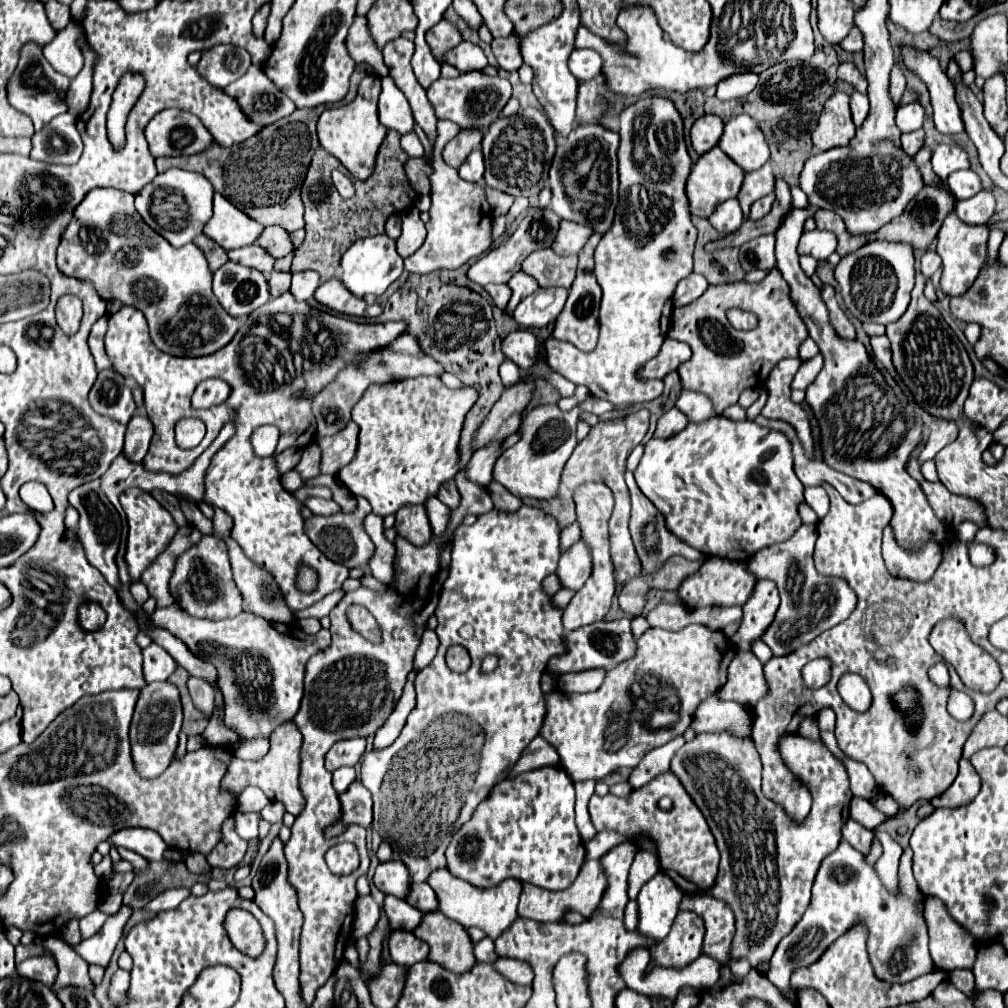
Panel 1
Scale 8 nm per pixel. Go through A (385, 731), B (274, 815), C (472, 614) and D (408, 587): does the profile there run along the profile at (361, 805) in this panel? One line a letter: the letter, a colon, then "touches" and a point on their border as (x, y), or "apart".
A: apart
B: apart
C: touches (372, 800)
D: touches (336, 820)

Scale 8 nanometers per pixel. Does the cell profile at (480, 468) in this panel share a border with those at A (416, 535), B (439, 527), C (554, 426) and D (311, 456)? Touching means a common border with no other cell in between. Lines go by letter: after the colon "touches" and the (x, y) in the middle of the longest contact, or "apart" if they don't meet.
A: apart
B: apart
C: touches (492, 467)
D: apart

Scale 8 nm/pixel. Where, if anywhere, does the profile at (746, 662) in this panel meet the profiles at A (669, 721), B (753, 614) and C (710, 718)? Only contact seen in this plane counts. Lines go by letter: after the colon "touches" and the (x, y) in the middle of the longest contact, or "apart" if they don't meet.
A: touches (727, 669)
B: touches (744, 651)
C: touches (744, 705)

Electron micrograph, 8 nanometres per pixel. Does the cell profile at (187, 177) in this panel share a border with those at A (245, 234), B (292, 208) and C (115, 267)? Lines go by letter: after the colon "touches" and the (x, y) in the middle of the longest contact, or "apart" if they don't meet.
A: touches (212, 213)
B: touches (192, 171)
C: touches (155, 230)

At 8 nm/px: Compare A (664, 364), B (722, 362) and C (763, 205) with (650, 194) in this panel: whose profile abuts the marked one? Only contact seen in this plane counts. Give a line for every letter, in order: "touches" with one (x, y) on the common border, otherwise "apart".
A: touches (649, 360)
B: touches (670, 321)
C: apart

